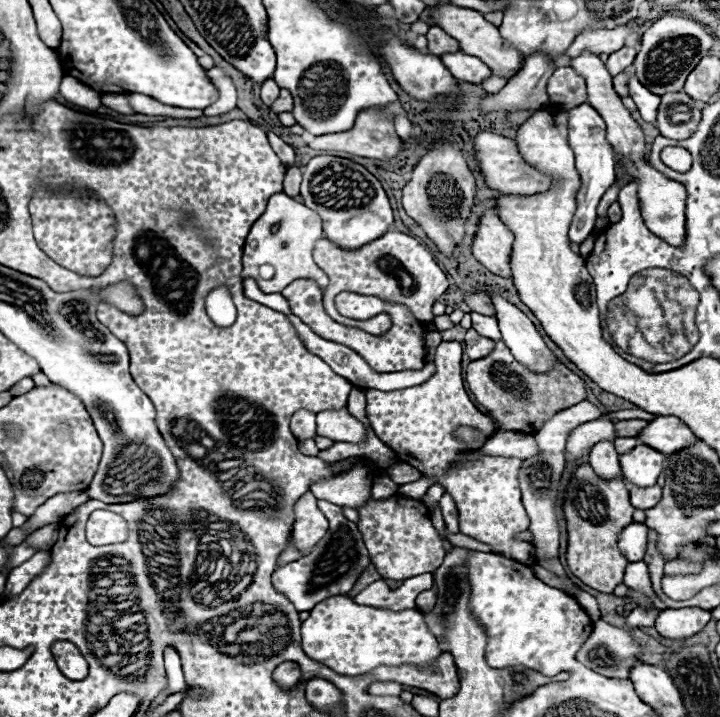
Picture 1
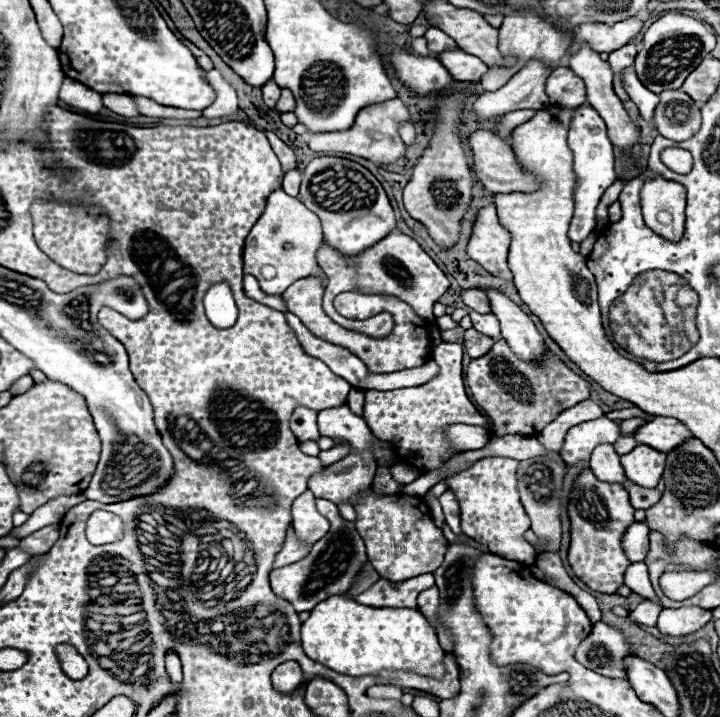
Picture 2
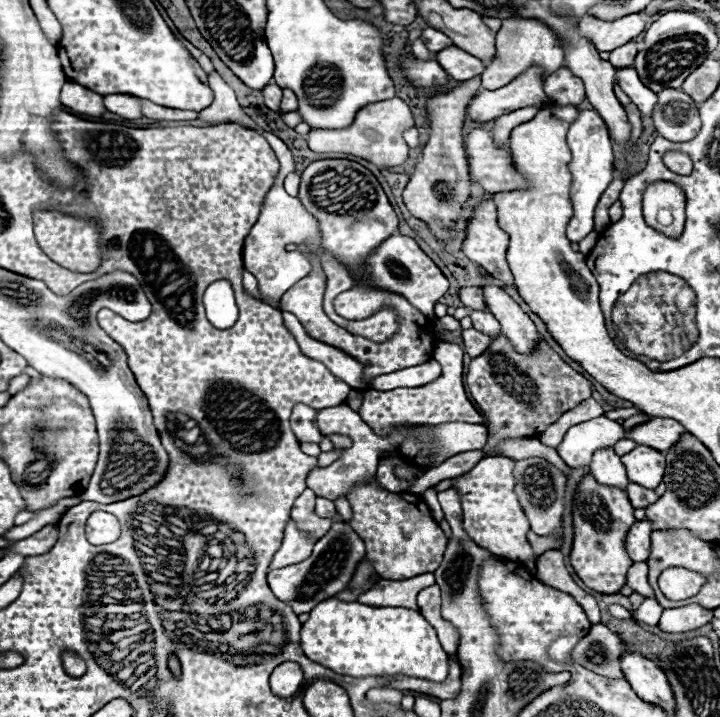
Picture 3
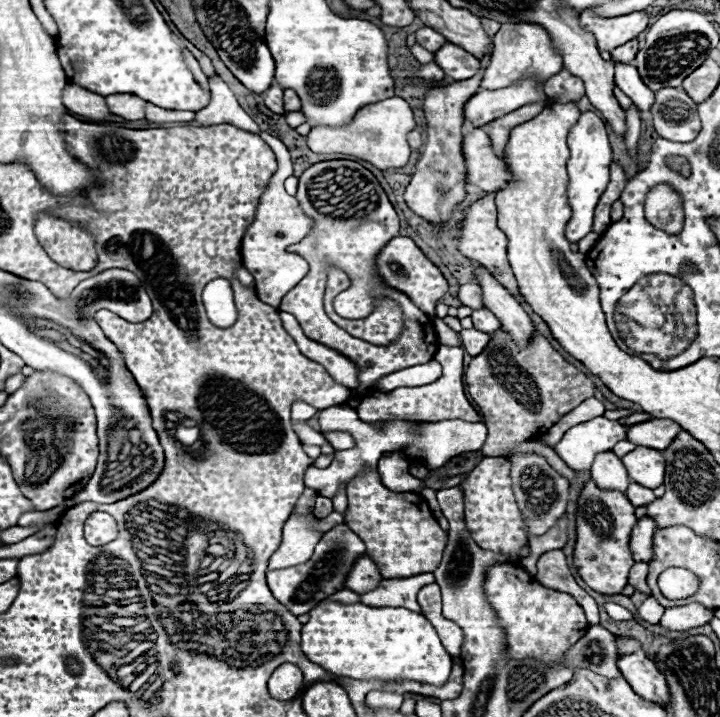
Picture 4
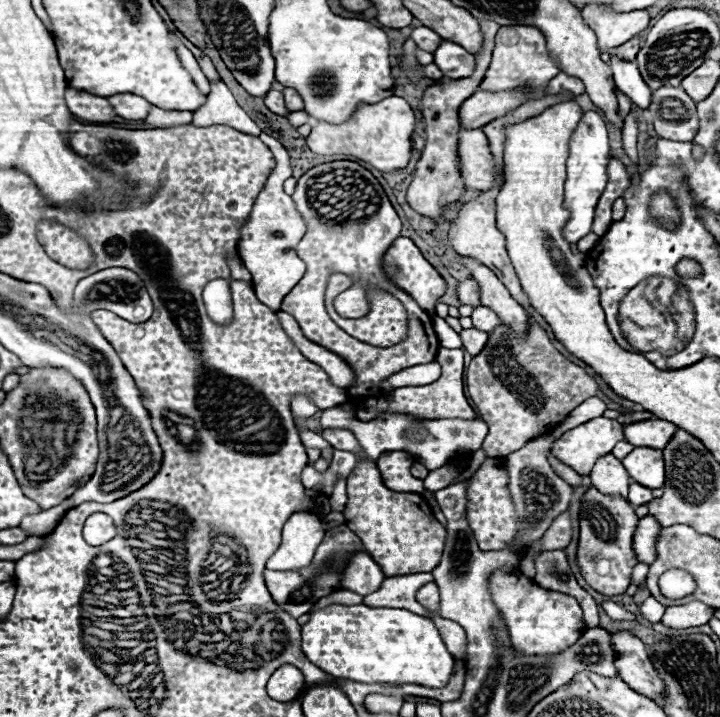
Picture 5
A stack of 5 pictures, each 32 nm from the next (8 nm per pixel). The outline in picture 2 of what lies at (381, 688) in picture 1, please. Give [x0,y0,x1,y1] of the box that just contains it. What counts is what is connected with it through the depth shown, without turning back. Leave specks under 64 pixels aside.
[368,684,402,700]

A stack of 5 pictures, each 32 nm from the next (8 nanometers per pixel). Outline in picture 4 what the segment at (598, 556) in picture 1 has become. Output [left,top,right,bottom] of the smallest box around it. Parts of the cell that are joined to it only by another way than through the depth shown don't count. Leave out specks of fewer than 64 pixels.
[574,482,638,596]

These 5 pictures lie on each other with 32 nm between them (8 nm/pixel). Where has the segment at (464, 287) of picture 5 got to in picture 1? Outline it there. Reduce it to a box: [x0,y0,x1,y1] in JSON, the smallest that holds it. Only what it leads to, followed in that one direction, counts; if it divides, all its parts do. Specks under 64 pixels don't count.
[464,292,494,316]

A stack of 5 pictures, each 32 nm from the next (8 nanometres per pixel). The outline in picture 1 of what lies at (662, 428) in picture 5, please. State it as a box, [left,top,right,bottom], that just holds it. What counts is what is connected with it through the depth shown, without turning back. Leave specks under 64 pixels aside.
[636,416,698,456]

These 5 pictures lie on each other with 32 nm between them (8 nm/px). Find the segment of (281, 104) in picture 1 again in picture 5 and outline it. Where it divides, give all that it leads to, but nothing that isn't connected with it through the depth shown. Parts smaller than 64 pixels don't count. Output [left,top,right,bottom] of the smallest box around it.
[282,88,304,112]

